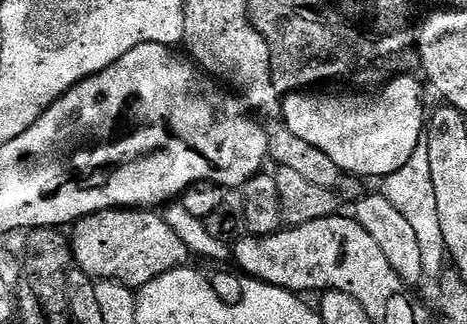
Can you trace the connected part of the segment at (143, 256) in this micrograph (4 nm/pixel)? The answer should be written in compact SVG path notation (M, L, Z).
M143 207L103 209L100 213L91 213L87 217L81 217L74 222L69 233L69 240L74 264L88 276L92 279L119 281L134 291L142 289L145 283L157 279L163 273L168 273L170 269L186 266L189 259L185 243L177 237L177 232L173 231L173 227L166 222L165 217Z

